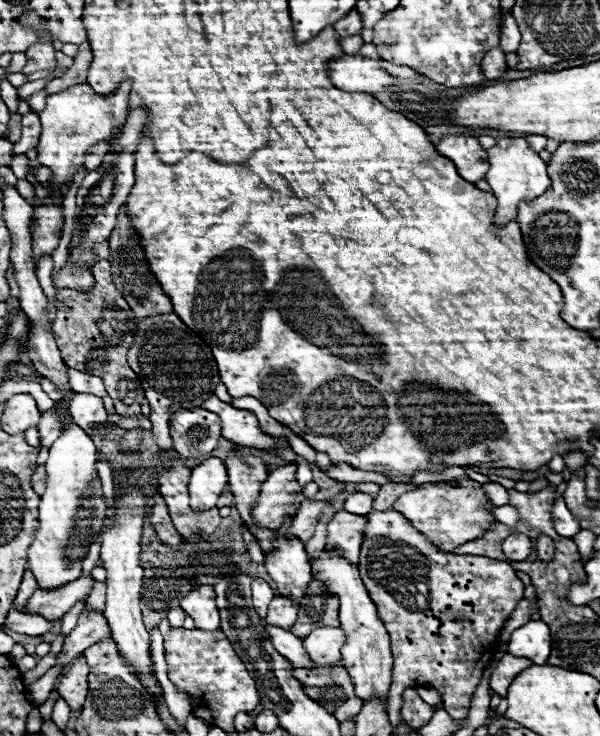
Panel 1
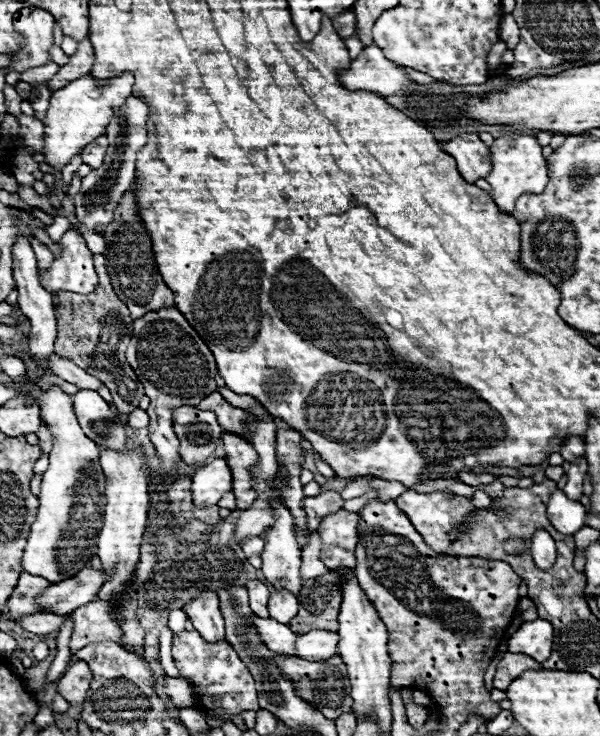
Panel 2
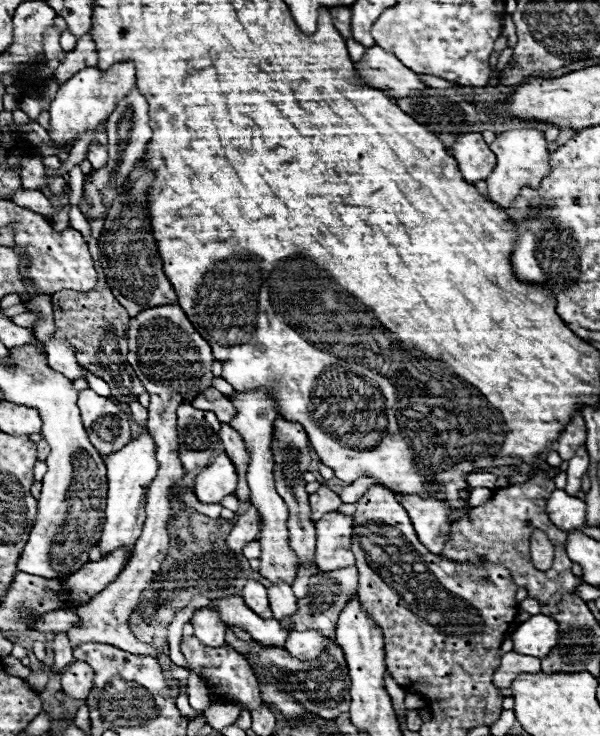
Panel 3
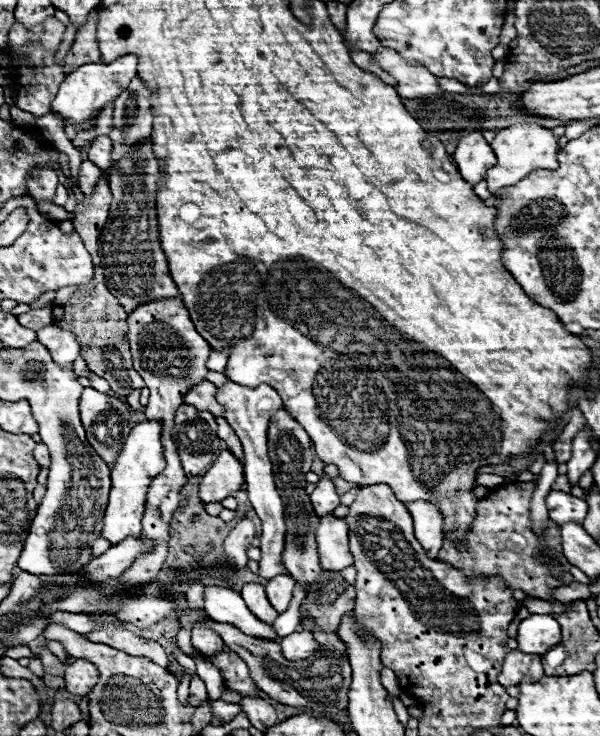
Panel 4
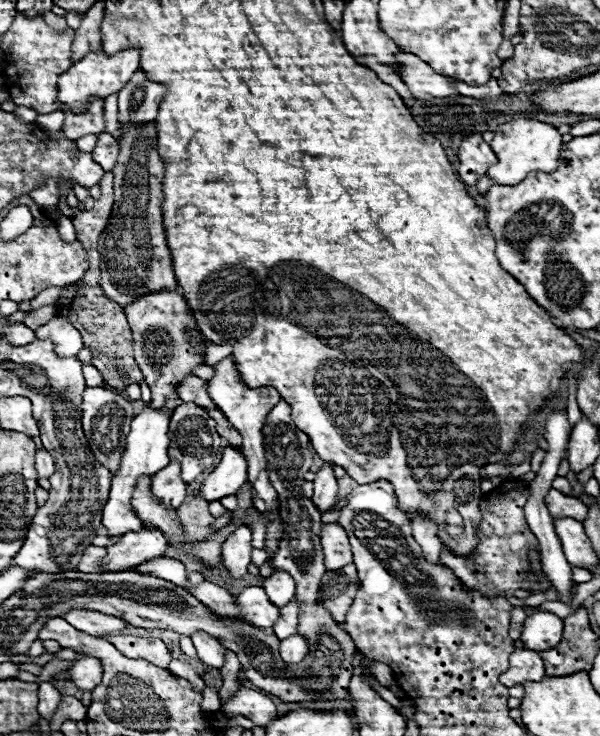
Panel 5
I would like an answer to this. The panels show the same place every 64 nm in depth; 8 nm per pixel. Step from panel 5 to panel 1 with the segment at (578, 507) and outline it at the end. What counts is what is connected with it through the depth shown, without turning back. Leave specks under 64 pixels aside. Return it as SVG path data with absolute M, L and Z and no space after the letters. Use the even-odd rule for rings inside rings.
M556 500L554 502L554 510L552 510L552 518L554 518L554 528L558 534L562 534L564 538L572 538L578 530L580 530L580 524L578 520L574 518L574 514L566 508L564 500Z

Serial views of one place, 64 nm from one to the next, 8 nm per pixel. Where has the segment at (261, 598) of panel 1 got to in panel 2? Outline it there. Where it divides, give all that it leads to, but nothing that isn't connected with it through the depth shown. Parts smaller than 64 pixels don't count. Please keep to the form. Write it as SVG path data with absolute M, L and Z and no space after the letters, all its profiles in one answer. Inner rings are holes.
M250 580L246 588L250 594L250 608L254 610L254 614L260 618L268 618L268 598L270 598L268 586L260 580Z

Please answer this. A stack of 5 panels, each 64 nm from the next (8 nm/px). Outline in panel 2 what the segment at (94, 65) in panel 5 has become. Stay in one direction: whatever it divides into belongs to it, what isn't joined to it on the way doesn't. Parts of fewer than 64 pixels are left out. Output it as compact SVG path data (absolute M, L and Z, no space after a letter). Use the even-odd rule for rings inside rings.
M122 74L114 80L108 82L106 88L98 88L94 78L82 76L68 86L52 92L50 96L50 106L46 112L46 118L42 120L46 130L44 130L44 162L50 164L56 170L64 170L64 166L84 150L92 140L100 138L106 134L108 122L112 120L112 114L124 106L128 96L132 96L132 84L134 76L132 74Z

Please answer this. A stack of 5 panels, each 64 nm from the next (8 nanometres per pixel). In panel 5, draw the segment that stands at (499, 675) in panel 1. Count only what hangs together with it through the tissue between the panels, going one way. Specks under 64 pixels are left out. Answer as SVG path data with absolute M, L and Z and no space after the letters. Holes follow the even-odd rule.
M518 648L510 654L510 668L500 676L500 682L510 688L524 682L540 682L542 678L544 678L544 664L538 652Z

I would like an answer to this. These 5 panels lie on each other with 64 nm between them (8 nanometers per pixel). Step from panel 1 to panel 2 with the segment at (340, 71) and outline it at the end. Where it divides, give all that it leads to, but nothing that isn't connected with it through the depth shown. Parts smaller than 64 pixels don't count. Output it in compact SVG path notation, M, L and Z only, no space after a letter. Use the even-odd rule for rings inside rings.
M376 44L366 46L360 56L338 74L338 80L348 90L368 90L382 96L396 94L404 86L414 84L414 80L410 80L398 64L384 58Z

